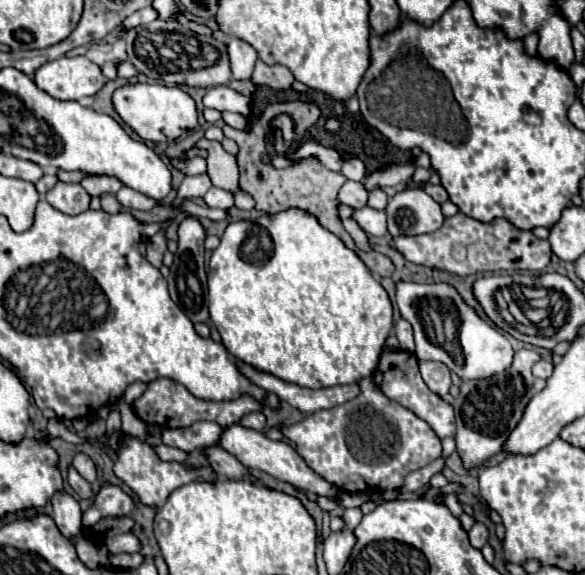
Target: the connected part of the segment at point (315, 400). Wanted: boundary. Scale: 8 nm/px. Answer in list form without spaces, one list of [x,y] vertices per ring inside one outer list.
[[[236,361],[238,371],[256,387],[266,389],[276,393],[282,401],[290,403],[292,407],[304,411],[304,413],[314,413],[318,409],[330,409],[336,405],[342,405],[350,399],[354,399],[360,393],[360,387],[356,383],[352,385],[336,385],[336,387],[326,387],[326,389],[308,389],[308,387],[300,387],[294,383],[286,383],[270,373],[258,371],[248,363]]]

